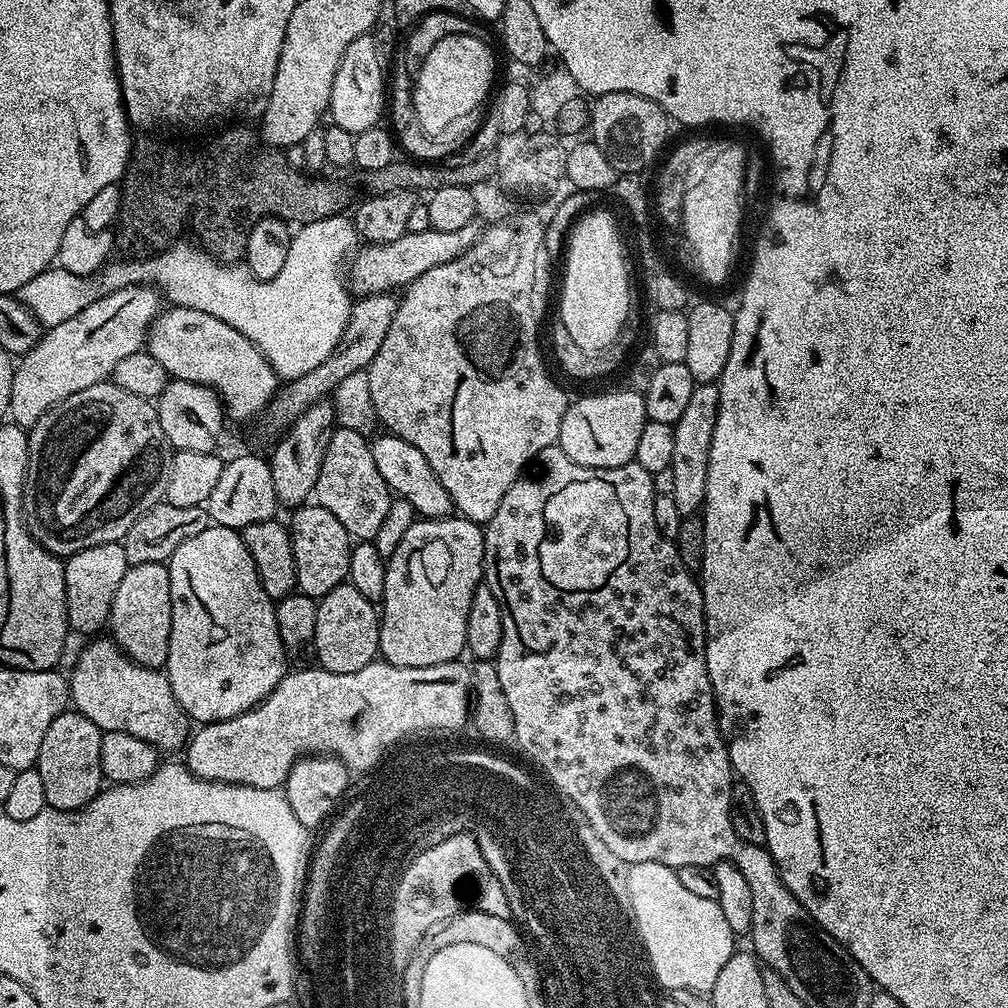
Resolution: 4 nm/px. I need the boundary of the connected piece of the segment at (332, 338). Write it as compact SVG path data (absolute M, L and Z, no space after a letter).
M341 214L299 225L290 242L290 254L286 254L286 266L282 266L282 270L278 270L272 280L260 280L243 263L225 264L209 256L195 243L176 242L155 254L148 254L145 260L113 259L88 276L72 274L59 266L47 268L38 274L38 278L30 278L30 282L20 288L18 299L35 314L41 329L47 330L58 326L58 322L66 322L66 318L74 318L74 314L82 314L90 302L98 302L98 298L106 298L106 294L114 294L116 290L135 284L151 286L175 307L202 310L202 314L214 314L214 318L222 318L226 326L234 326L238 333L244 334L258 348L269 363L275 365L279 379L287 382L302 378L302 374L310 374L314 366L322 366L322 362L330 358L334 346L338 346L342 330L346 330L354 303L353 293L346 283L346 261L358 248L356 225L346 217Z

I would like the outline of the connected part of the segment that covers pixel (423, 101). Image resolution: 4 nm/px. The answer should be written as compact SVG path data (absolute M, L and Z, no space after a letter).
M450 34L442 38L442 42L438 42L430 54L426 54L414 74L416 85L410 93L410 103L421 130L427 136L440 138L451 124L466 119L487 98L488 91L490 96L495 72L496 60L484 38L466 34Z

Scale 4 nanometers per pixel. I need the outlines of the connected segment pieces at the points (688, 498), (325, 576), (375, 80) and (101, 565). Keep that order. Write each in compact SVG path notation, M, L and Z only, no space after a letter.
M697 384L694 394L690 394L690 403L682 418L674 425L674 458L672 473L674 474L674 506L678 506L680 516L694 516L703 509L706 498L706 478L710 470L710 442L714 438L714 422L718 418L718 402L720 401L720 385Z
M305 503L297 507L291 516L290 531L294 546L294 570L298 592L313 598L321 598L348 580L353 537L348 535L346 526L342 526L342 522L338 522L338 518L330 514L330 510L326 510L318 503Z
M369 34L362 38L354 38L350 46L346 46L346 54L342 54L342 62L338 62L338 74L334 74L334 90L330 90L328 112L331 123L335 127L353 134L362 130L370 130L381 123L380 115L385 115L386 98L384 102L384 68L380 65L380 48L376 45L375 35Z
M123 543L90 546L86 550L76 552L64 560L64 581L66 582L66 610L68 626L73 633L91 637L105 631L110 614L110 606L114 602L114 594L118 590L118 582L122 582L122 574L129 568L126 550Z

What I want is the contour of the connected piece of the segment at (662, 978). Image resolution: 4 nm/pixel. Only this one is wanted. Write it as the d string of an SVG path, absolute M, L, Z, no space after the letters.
M638 862L628 865L630 872L629 889L632 892L632 911L637 920L637 929L645 946L645 952L652 968L656 971L656 980L664 990L688 990L699 994L711 993L714 982L722 966L732 957L737 947L737 937L722 915L722 906L710 898L698 898L691 890L686 890L678 882L675 868L667 868L658 862Z

